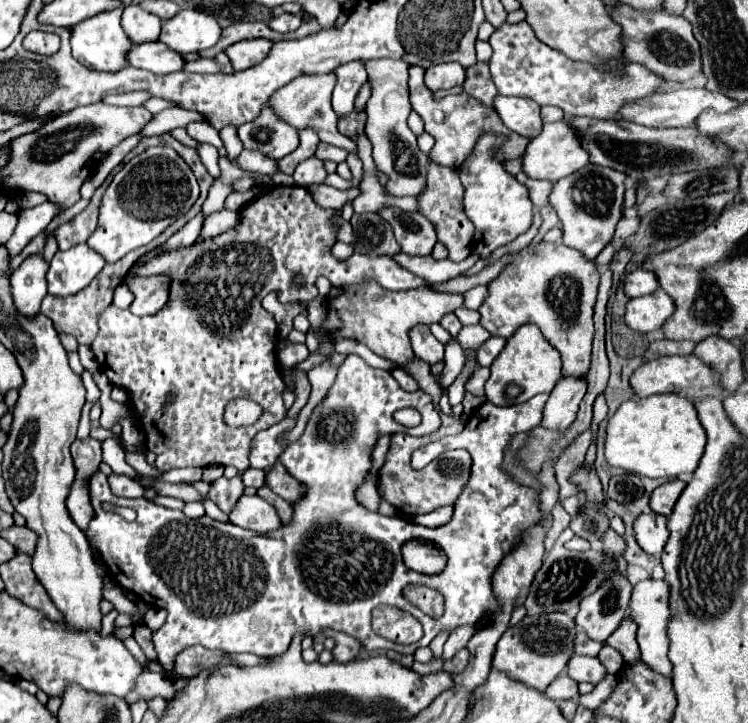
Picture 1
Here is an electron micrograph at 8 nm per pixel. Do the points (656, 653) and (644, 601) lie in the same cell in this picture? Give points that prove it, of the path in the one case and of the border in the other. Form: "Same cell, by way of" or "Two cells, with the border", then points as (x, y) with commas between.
Same cell, by way of (653, 627)

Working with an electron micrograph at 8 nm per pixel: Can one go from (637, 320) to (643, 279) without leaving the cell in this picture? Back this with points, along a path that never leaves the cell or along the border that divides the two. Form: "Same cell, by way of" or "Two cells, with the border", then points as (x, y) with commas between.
Two cells, with the border (629, 299), (645, 296), (648, 294), (653, 294), (660, 287)

